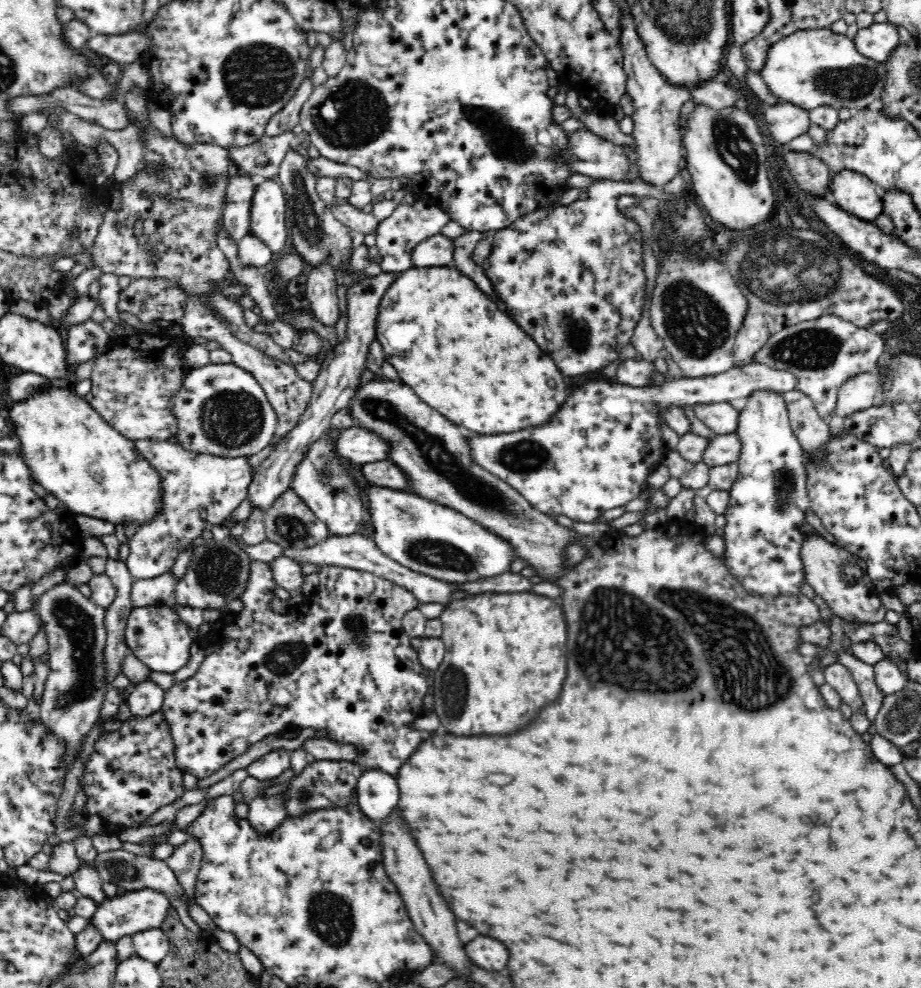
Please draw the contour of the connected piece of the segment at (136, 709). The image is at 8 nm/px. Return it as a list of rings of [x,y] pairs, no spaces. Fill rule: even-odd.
[[[154,681],[138,683],[126,698],[131,714],[145,717],[162,708],[166,691]]]

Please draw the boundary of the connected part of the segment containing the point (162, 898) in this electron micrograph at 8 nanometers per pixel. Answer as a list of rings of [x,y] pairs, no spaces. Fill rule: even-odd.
[[[142,888],[123,895],[104,898],[102,904],[97,905],[96,912],[89,922],[96,926],[105,941],[115,944],[124,936],[132,937],[135,933],[148,928],[161,928],[168,916],[168,908],[172,910],[170,897],[151,888]]]

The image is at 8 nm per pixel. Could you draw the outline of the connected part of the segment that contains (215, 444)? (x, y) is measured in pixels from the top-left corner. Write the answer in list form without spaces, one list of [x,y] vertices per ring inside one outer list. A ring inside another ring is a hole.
[[[232,363],[191,368],[180,392],[172,398],[172,413],[178,417],[176,443],[195,454],[244,459],[264,450],[274,437],[278,417],[262,385]]]

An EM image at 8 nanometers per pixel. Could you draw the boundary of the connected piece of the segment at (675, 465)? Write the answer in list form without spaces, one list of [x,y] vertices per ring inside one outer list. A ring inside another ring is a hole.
[[[670,450],[662,464],[681,483],[683,489],[697,491],[708,486],[710,467],[702,461],[693,464],[682,458],[677,451]]]

